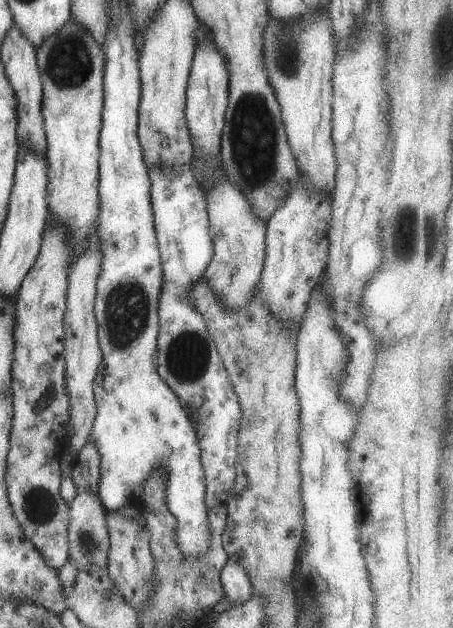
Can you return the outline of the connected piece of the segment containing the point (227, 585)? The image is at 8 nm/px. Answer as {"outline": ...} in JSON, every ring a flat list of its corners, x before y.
{"outline":[[226,560,226,564,220,571,220,582,222,583,222,590,224,590,224,597,231,606,244,604,250,598,252,586,250,586,248,574,234,560]]}

